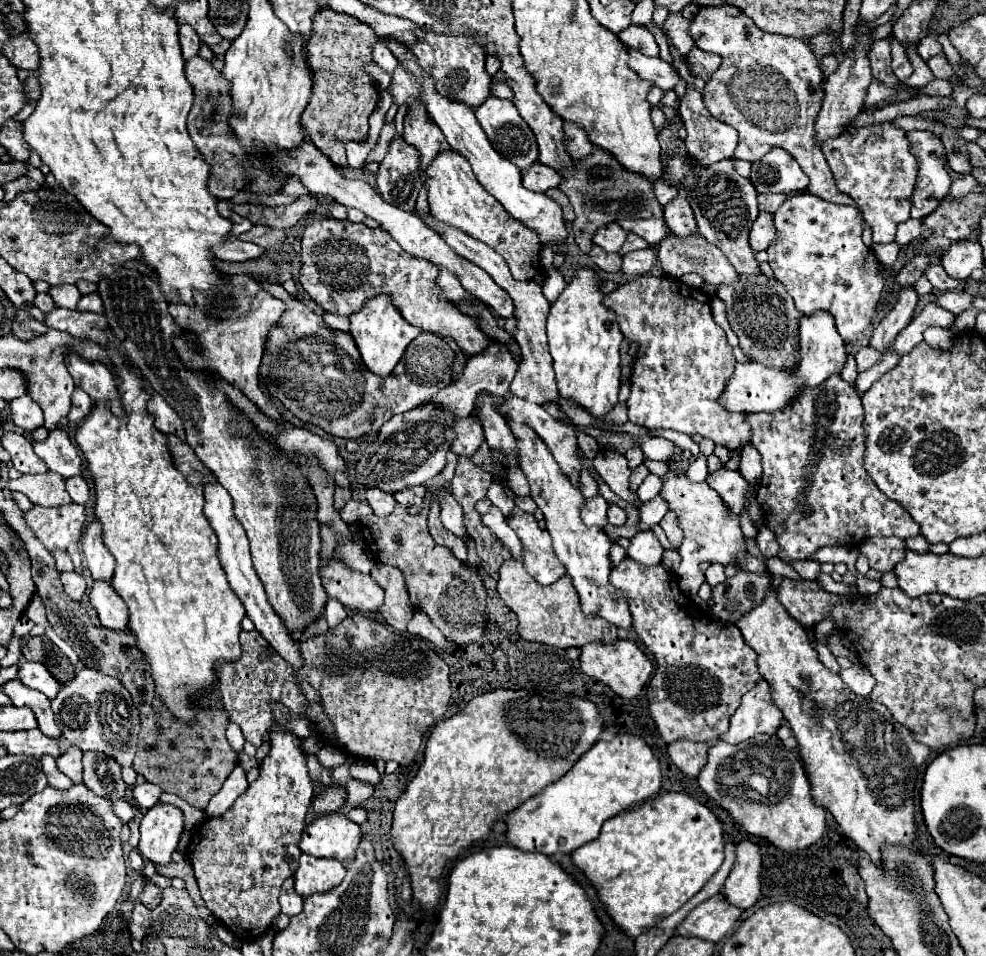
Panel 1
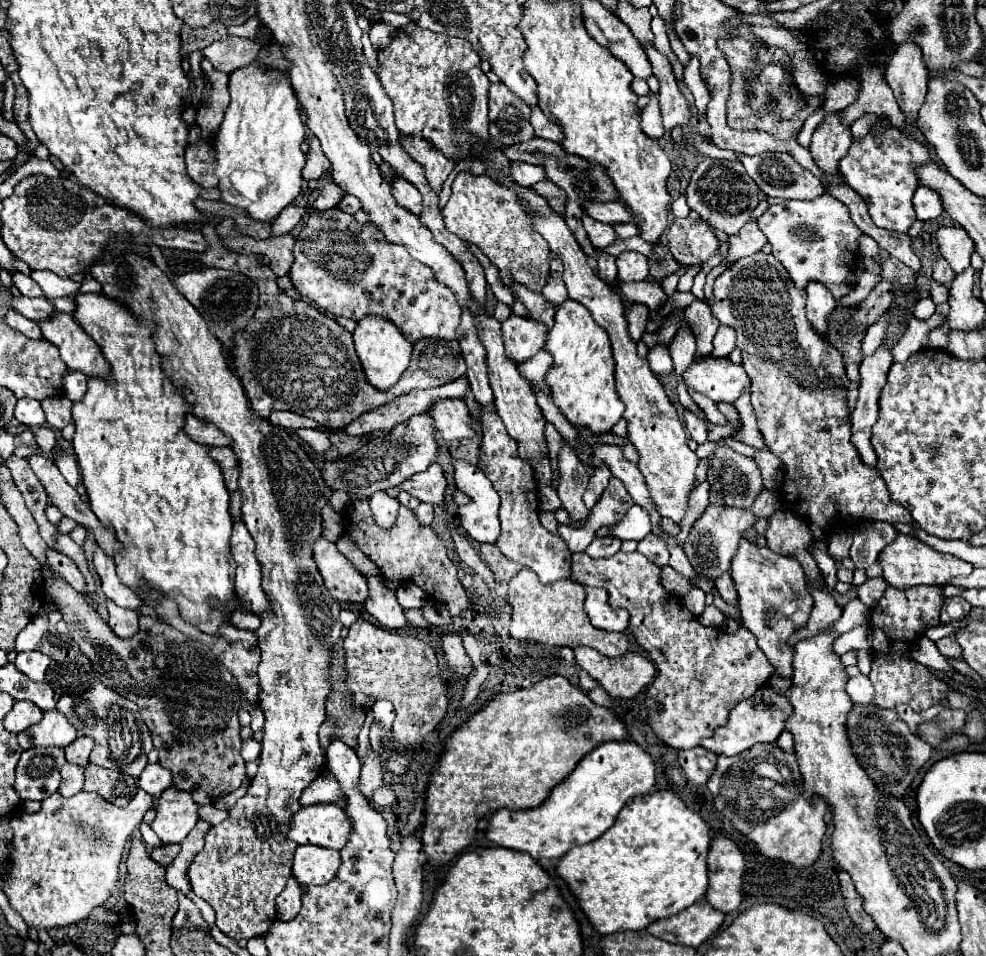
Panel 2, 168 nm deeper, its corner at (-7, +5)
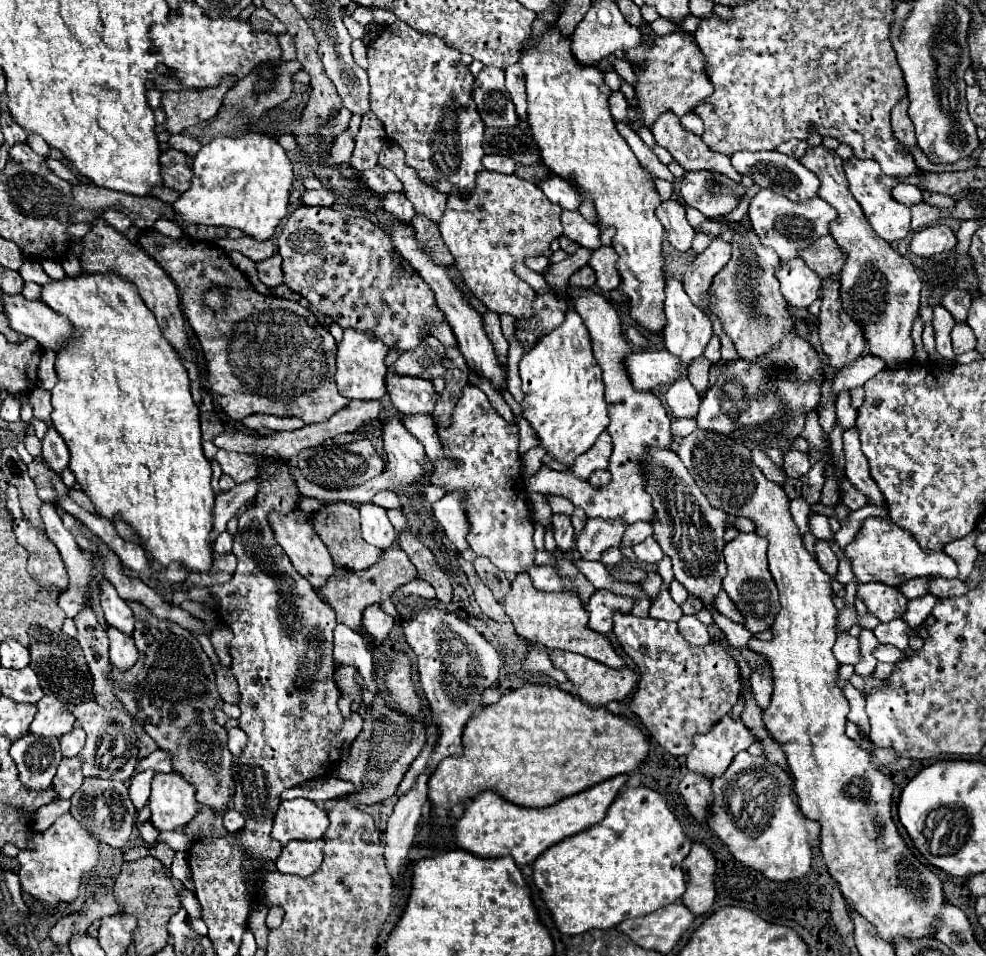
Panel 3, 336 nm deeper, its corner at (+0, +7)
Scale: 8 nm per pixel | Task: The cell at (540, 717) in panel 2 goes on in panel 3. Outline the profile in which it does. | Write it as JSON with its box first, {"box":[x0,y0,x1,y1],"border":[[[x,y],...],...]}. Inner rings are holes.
{"box":[428,683,648,825],"border":[[[526,683],[500,697],[498,703],[476,711],[462,733],[462,755],[452,755],[436,767],[428,781],[434,825],[446,823],[450,807],[474,799],[478,793],[492,791],[518,807],[548,807],[568,795],[588,789],[604,779],[630,773],[648,755],[644,733],[630,721],[612,715],[606,707],[592,707],[560,687],[546,683]]]}

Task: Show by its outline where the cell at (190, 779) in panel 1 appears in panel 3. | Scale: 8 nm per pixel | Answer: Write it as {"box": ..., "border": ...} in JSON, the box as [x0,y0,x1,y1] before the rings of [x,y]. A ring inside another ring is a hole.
{"box":[110,603,232,811],"border":[[[132,603],[132,609],[136,619],[134,641],[140,657],[126,671],[110,669],[114,695],[122,701],[128,715],[142,723],[156,745],[172,755],[174,773],[194,785],[196,801],[220,811],[230,801],[232,753],[226,743],[226,727],[214,719],[214,707],[222,703],[222,697],[216,687],[212,663],[188,629],[160,621],[144,605]]]}

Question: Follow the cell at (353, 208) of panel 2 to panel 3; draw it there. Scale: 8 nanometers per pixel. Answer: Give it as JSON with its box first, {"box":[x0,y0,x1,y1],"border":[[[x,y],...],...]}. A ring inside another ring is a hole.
{"box":[302,191,336,207],"border":[[[306,191],[302,195],[302,201],[306,205],[328,205],[328,207],[332,207],[336,203],[332,191]]]}

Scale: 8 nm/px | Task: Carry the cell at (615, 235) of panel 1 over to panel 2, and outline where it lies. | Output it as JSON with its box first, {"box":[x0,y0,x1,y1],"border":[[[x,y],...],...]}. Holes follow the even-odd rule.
{"box":[581,215,615,247],"border":[[[583,215],[581,221],[583,221],[583,227],[585,227],[593,247],[607,247],[607,245],[611,245],[615,241],[615,231],[613,231],[611,225],[599,223],[595,219],[589,219],[587,215]]]}

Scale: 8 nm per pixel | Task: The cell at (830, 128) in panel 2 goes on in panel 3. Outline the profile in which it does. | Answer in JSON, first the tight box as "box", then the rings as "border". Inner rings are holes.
{"box":[800,145,920,367],"border":[[[824,145],[818,147],[808,147],[804,157],[800,159],[800,163],[810,169],[818,179],[820,179],[820,189],[818,195],[828,201],[836,211],[838,217],[830,223],[830,235],[836,239],[836,243],[848,253],[848,261],[844,263],[842,271],[840,271],[840,293],[842,293],[842,305],[844,309],[862,323],[866,339],[870,343],[870,353],[878,355],[886,361],[886,367],[898,367],[898,365],[906,365],[912,361],[914,357],[914,343],[910,337],[912,331],[912,321],[918,315],[918,307],[920,307],[920,277],[914,271],[914,265],[902,257],[898,251],[894,251],[886,241],[882,241],[874,229],[870,229],[858,201],[852,197],[850,189],[848,189],[848,179],[844,175],[842,169],[842,159],[836,155],[836,151],[826,149]]]}

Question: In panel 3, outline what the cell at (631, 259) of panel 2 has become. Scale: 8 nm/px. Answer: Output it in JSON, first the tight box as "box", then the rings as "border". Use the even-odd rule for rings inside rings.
{"box":[590,247,622,293],"border":[[[598,247],[592,253],[590,267],[596,271],[596,277],[598,277],[596,285],[604,293],[616,289],[622,283],[622,277],[616,269],[616,261],[618,261],[618,253],[612,247]]]}

